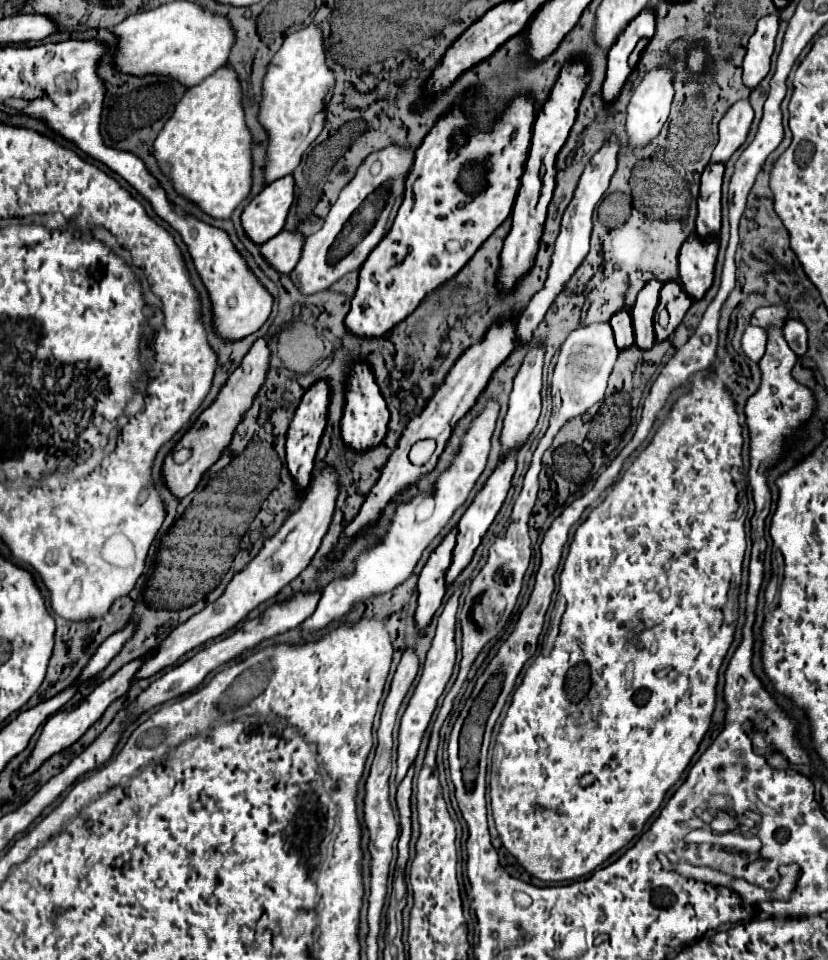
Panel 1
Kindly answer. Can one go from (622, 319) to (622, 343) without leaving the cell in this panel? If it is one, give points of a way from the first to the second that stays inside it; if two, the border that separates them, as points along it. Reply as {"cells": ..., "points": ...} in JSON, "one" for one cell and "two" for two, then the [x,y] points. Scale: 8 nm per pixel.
{"cells":"one","points":[[621,331]]}

